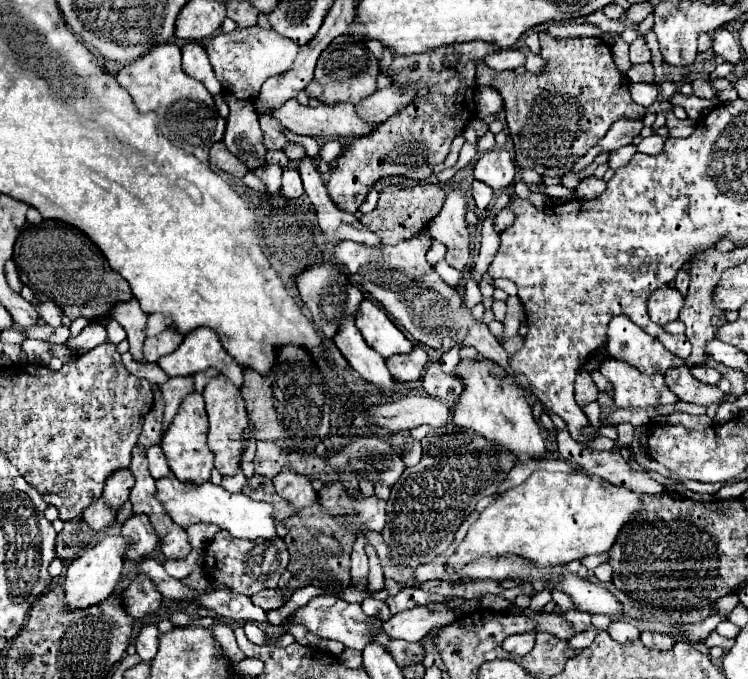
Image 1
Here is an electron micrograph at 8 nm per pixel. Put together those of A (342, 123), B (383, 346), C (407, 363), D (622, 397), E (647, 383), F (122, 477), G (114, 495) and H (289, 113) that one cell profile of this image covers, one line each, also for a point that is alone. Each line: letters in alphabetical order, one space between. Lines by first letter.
A H
B
C
D E
F G

